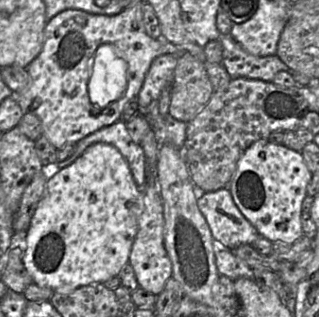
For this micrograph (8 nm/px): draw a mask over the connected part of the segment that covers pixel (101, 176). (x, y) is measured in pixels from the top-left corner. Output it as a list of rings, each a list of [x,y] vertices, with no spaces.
[[[99,142],[90,145],[71,165],[56,172],[46,182],[43,196],[37,205],[25,237],[23,264],[33,283],[40,287],[50,288],[54,292],[68,293],[78,287],[104,283],[112,277],[119,276],[121,269],[129,260],[130,250],[138,231],[138,220],[143,210],[143,190],[136,185],[128,162],[120,151],[107,143]]]

